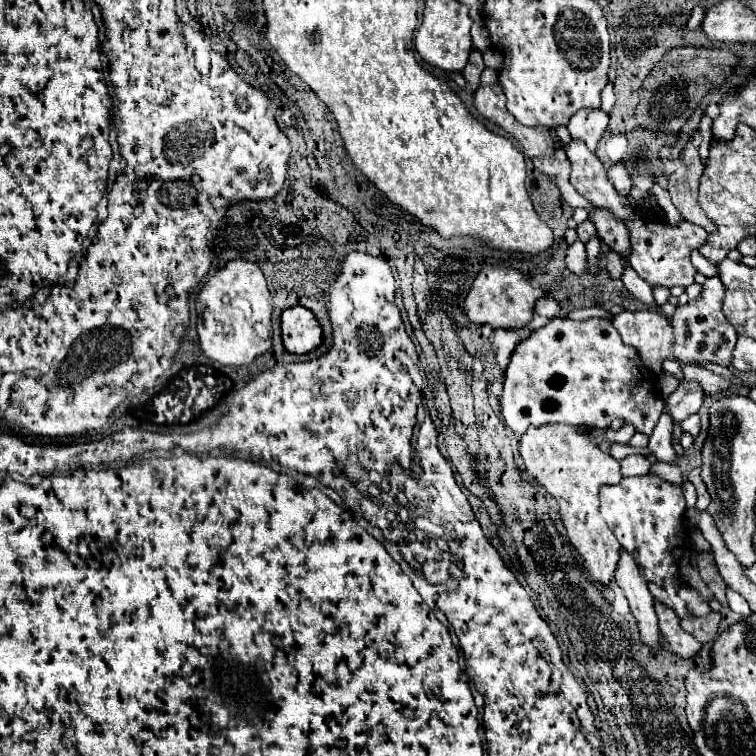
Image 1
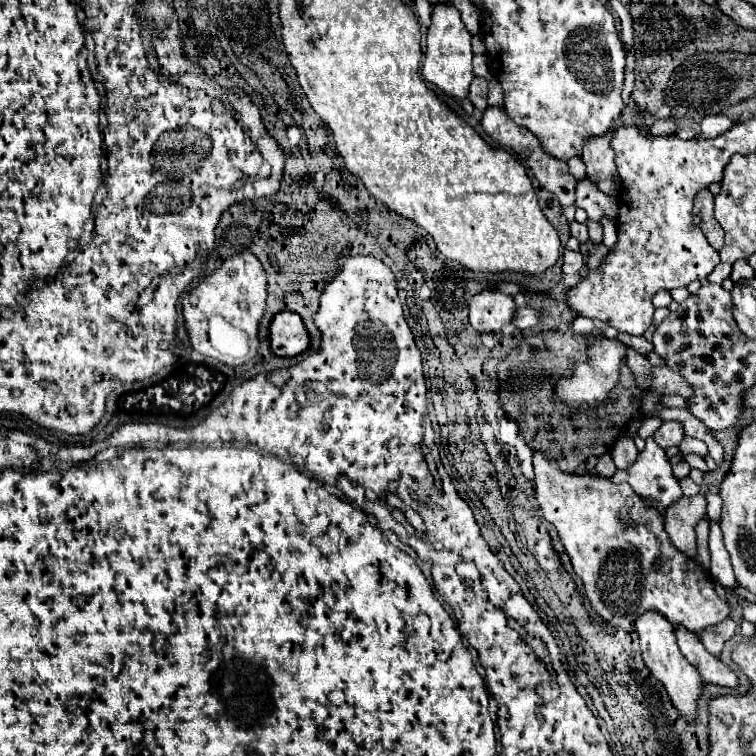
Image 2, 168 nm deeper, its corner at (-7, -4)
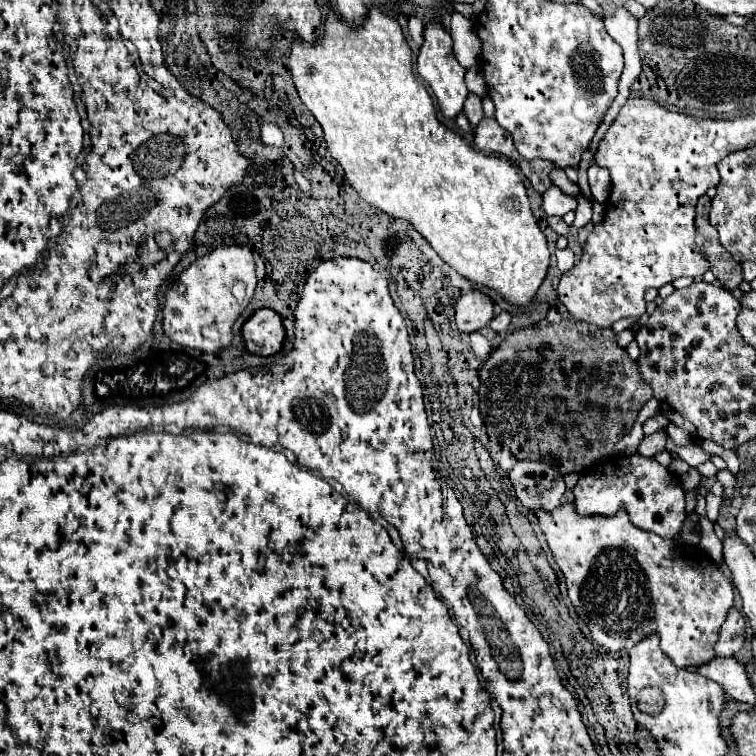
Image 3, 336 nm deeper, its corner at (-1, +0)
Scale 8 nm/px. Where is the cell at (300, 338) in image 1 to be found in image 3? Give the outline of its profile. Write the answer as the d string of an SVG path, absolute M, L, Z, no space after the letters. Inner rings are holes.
M271 308L255 310L255 314L243 326L243 338L251 354L273 356L281 352L285 342L285 328L281 316Z

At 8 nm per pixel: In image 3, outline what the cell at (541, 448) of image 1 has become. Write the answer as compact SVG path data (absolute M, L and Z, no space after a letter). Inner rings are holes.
M571 502L559 504L555 510L539 508L539 526L547 538L553 558L565 574L569 600L577 614L589 626L593 640L607 652L631 648L651 632L661 634L661 650L673 660L675 666L699 666L715 658L713 644L729 608L733 608L733 584L727 574L697 546L691 554L679 554L675 540L665 540L653 532L645 532L629 520L629 514L619 508L613 516L581 516Z

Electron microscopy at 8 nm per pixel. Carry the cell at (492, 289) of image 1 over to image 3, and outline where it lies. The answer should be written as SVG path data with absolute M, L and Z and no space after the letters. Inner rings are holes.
M467 292L455 304L455 320L461 332L477 332L489 324L495 316L493 300L483 292Z

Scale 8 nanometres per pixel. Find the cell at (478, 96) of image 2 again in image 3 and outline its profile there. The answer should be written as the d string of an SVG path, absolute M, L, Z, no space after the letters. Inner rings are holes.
M469 92L467 100L465 100L465 108L463 108L465 116L469 118L471 124L479 124L483 118L483 108L481 108L481 98L473 92Z

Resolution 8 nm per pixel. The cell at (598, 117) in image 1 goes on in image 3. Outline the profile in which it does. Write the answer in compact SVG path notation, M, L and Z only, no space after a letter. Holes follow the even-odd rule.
M591 164L587 168L587 176L589 176L589 186L591 186L591 194L595 200L603 202L609 198L611 192L611 180L609 180L609 172L605 172L605 168Z

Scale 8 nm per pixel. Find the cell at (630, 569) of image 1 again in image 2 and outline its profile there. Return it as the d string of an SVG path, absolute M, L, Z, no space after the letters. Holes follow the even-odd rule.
M647 612L647 614L637 618L635 630L639 634L641 658L643 658L645 666L665 686L665 690L671 698L671 704L677 708L679 716L683 716L687 722L693 722L697 716L697 700L699 700L699 694L703 694L705 680L679 652L677 638L675 638L671 624L667 624L667 620L663 620L663 616L655 616L655 612Z

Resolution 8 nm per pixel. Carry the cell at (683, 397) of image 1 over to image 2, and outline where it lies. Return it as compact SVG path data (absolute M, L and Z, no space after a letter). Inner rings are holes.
M663 422L663 426L655 432L653 438L663 450L667 450L671 446L679 446L683 436L685 436L683 434L683 426L679 422Z

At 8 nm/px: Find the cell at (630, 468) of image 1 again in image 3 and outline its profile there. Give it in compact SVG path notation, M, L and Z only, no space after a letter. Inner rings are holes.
M641 454L615 458L613 462L607 462L583 474L573 488L573 496L579 514L611 516L619 508L625 508L637 528L657 532L663 538L673 538L681 530L685 520L683 488L675 484L675 478L665 466L661 466L655 458L647 458Z

